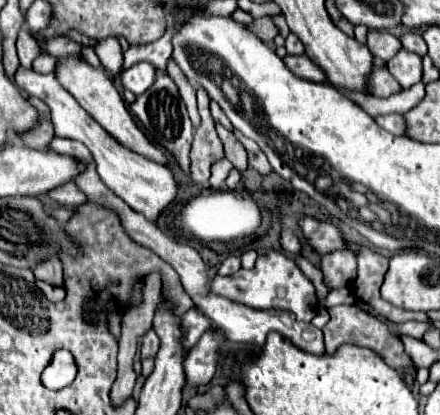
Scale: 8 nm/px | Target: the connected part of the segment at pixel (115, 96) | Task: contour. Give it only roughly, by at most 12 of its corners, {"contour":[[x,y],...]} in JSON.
{"contour":[[60,58],[58,82],[122,146],[168,166],[108,74]]}

